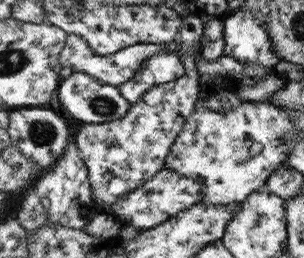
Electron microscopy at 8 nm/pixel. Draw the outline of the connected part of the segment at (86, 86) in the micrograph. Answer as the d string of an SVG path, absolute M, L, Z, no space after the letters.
M74 71L64 79L59 94L62 105L69 112L71 118L75 118L81 124L103 124L121 120L134 108L134 104L125 98L122 87L113 86L87 74Z

